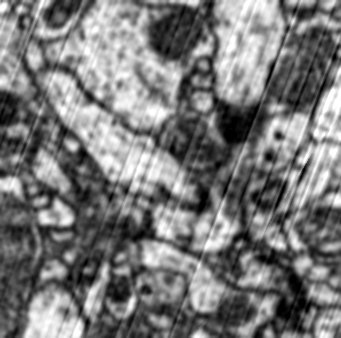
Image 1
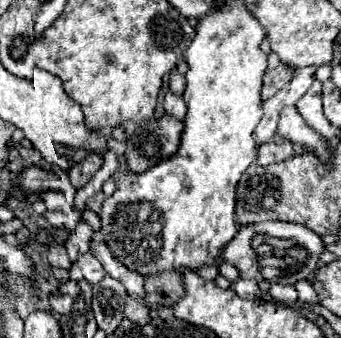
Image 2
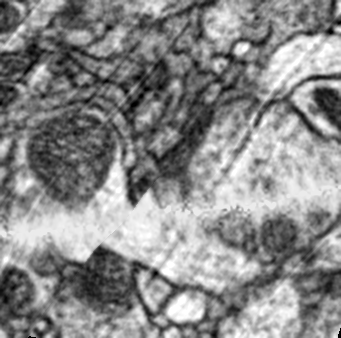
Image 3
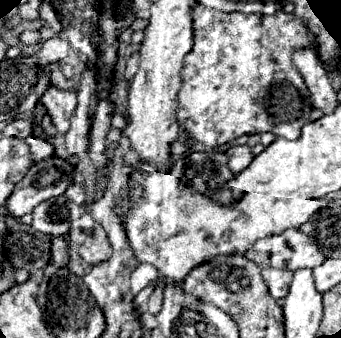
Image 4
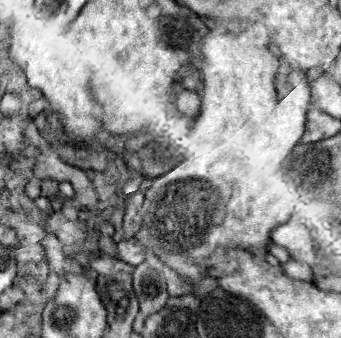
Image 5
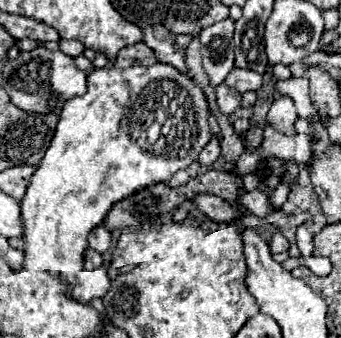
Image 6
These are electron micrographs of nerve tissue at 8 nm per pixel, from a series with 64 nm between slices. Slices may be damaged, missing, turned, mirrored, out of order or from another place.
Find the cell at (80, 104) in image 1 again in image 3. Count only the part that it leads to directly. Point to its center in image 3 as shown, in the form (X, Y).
(304, 57)

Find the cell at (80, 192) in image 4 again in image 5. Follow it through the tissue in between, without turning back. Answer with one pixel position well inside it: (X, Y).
(127, 250)

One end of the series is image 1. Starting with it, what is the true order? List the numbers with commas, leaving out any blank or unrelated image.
1, 4, 2, 5, 6, 3

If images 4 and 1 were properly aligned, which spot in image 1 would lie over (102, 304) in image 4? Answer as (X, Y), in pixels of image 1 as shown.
(246, 286)

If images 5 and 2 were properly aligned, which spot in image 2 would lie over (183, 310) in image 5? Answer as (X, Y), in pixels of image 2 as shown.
(142, 337)

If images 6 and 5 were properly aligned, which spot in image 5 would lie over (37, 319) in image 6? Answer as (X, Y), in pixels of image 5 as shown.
(283, 7)

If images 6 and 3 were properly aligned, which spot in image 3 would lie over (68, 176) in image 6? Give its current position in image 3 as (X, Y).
(146, 233)

